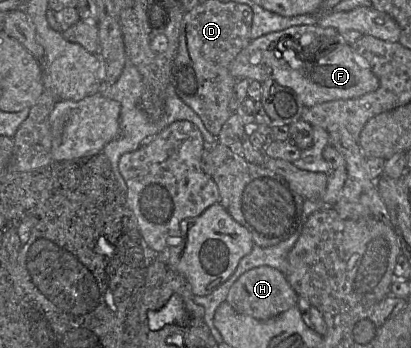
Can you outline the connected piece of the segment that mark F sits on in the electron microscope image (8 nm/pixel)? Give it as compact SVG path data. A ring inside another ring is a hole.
M318 24L293 26L252 40L233 60L230 73L235 79L260 83L274 80L291 88L306 108L333 100L357 98L379 86L378 78L366 61L344 42L339 32Z

